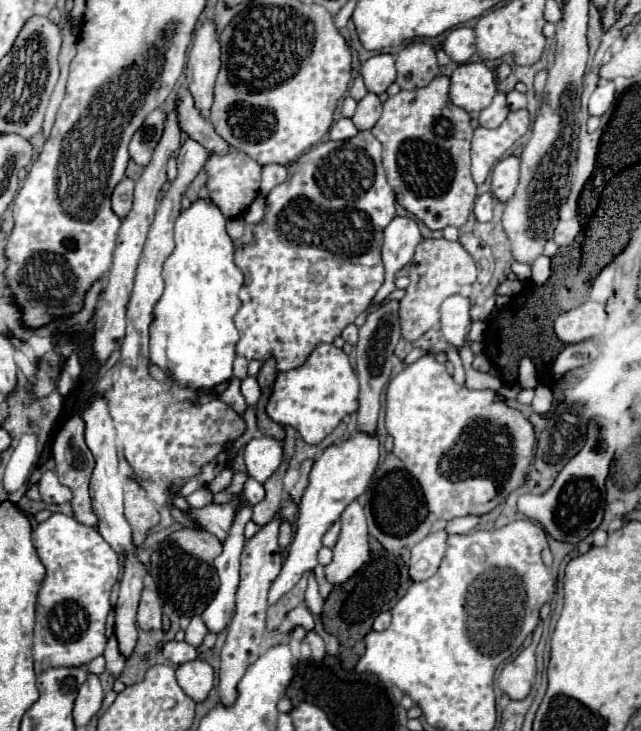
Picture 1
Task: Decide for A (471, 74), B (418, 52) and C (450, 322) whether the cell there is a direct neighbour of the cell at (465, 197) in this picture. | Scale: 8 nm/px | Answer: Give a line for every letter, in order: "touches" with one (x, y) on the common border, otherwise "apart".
A: touches (455, 103)
B: touches (420, 87)
C: apart

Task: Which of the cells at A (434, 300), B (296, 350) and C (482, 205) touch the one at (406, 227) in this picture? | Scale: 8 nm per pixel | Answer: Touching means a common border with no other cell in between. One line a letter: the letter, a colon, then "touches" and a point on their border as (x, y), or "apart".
A: touches (414, 249)
B: touches (382, 259)
C: apart

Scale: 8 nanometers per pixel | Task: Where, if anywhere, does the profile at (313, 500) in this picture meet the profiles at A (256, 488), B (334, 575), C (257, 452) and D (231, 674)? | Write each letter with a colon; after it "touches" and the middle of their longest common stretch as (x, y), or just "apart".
A: apart
B: touches (345, 508)
C: apart
D: touches (275, 579)

